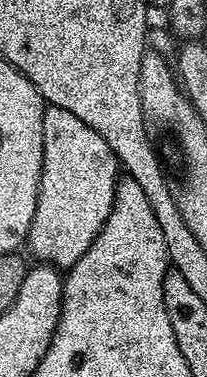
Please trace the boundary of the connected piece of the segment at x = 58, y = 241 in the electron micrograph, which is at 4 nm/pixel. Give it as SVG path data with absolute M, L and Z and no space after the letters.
M45 105L42 136L42 176L38 184L38 204L34 208L34 220L30 220L28 229L26 250L36 257L37 263L55 266L57 270L67 272L71 266L78 264L78 260L82 260L82 256L106 224L114 204L116 184L121 177L122 167L116 161L110 144L106 144L106 140L102 140L102 136L98 136L98 132L94 132L90 124L82 124L78 116L66 112L66 108Z

